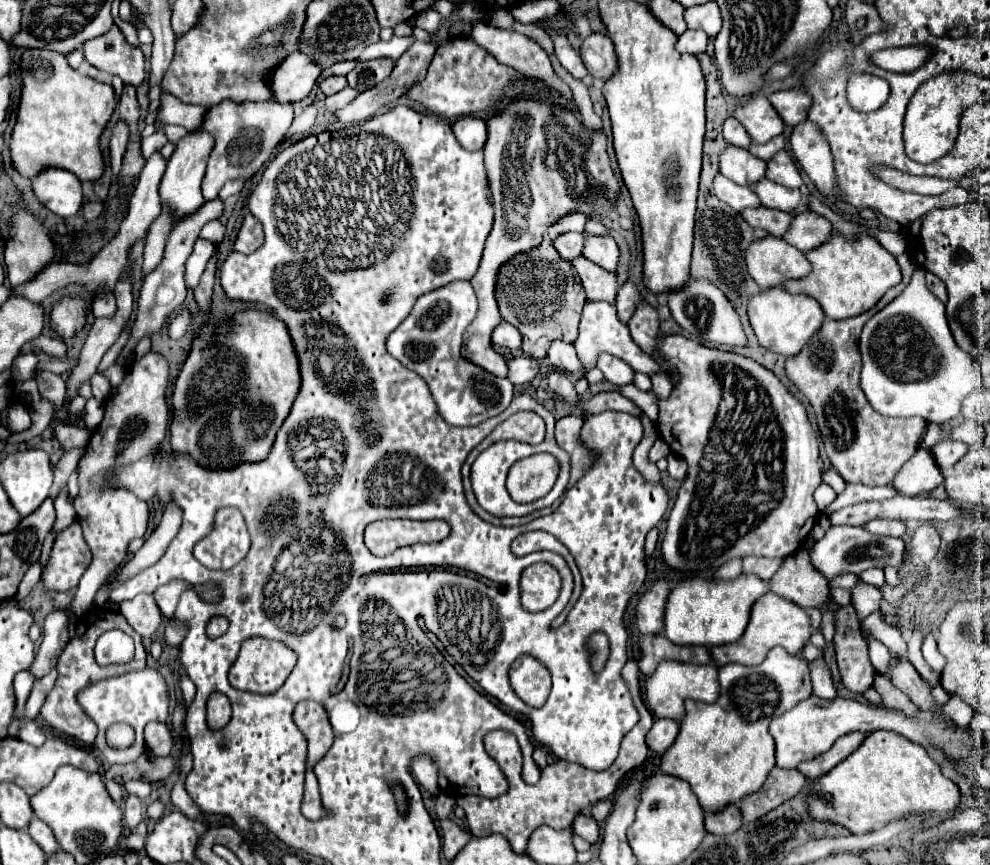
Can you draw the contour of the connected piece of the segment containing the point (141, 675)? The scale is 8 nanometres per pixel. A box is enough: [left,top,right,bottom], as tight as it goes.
[78,668,170,764]

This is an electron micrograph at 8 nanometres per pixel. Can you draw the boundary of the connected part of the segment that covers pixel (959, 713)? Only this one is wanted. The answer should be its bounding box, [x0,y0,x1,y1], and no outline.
[942,696,972,728]

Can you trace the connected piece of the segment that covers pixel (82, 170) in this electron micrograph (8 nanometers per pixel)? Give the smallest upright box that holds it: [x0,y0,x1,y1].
[10,50,116,182]

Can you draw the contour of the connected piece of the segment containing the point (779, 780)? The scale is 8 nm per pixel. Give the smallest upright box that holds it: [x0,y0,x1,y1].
[740,768,806,822]

